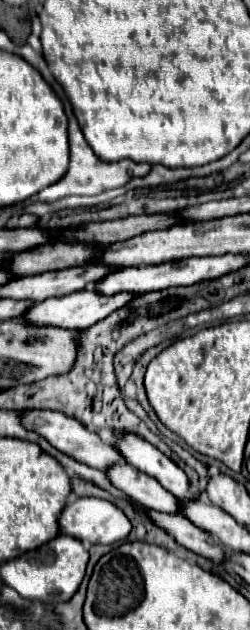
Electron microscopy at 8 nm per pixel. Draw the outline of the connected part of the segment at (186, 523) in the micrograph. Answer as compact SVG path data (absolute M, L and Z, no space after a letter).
M142 506L142 512L154 526L158 526L168 536L172 536L180 546L212 560L224 560L224 550L210 538L210 534L190 524L190 520L186 520L184 516L170 516L164 512L154 512L144 506Z

